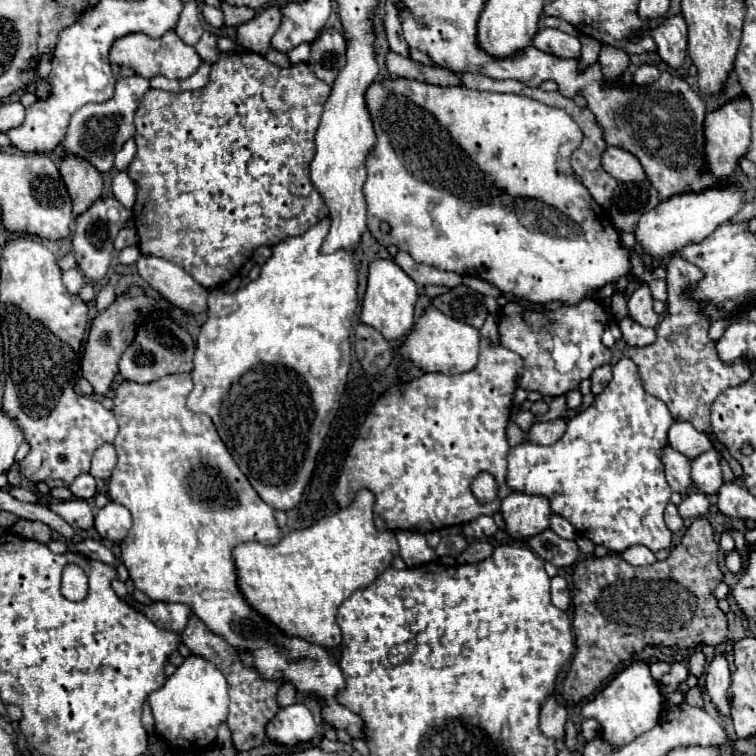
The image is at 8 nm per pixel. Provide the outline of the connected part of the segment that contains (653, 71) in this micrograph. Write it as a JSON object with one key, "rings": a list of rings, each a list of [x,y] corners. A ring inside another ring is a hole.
{"rings":[[[645,64],[645,66],[641,66],[641,68],[633,74],[633,84],[635,84],[635,86],[647,86],[647,84],[655,82],[657,78],[659,78],[659,70],[657,70],[655,66]]]}

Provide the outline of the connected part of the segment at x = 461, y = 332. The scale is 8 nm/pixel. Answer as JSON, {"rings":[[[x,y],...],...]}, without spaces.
{"rings":[[[429,308],[421,318],[417,318],[417,326],[409,332],[401,344],[403,358],[411,360],[415,366],[423,368],[425,372],[441,372],[441,374],[463,374],[475,368],[479,356],[481,336],[479,330],[445,316],[437,308]]]}

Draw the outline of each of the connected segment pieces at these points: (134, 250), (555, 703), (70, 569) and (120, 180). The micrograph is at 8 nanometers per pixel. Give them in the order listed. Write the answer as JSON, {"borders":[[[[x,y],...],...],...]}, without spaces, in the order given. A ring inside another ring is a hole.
{"borders":[[[[131,244],[119,252],[119,262],[131,266],[131,264],[137,264],[137,256],[139,256],[139,248],[135,244]]],[[[551,694],[541,708],[541,732],[547,738],[561,740],[565,738],[565,722],[567,722],[565,706],[555,694]]],[[[68,564],[63,570],[63,580],[61,580],[61,594],[67,600],[83,600],[87,596],[89,584],[87,584],[87,574],[75,564]]],[[[117,172],[113,182],[111,182],[111,190],[115,200],[123,206],[123,208],[133,208],[135,204],[135,184],[133,180],[125,174],[125,172]]]]}

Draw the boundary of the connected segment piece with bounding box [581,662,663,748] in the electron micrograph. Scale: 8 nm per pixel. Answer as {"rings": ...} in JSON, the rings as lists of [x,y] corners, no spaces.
{"rings":[[[633,662],[629,668],[617,674],[597,696],[587,700],[581,710],[585,718],[595,718],[601,724],[601,738],[613,742],[615,748],[621,748],[659,722],[663,710],[663,694],[659,684],[651,678],[649,666],[643,662]]]}

